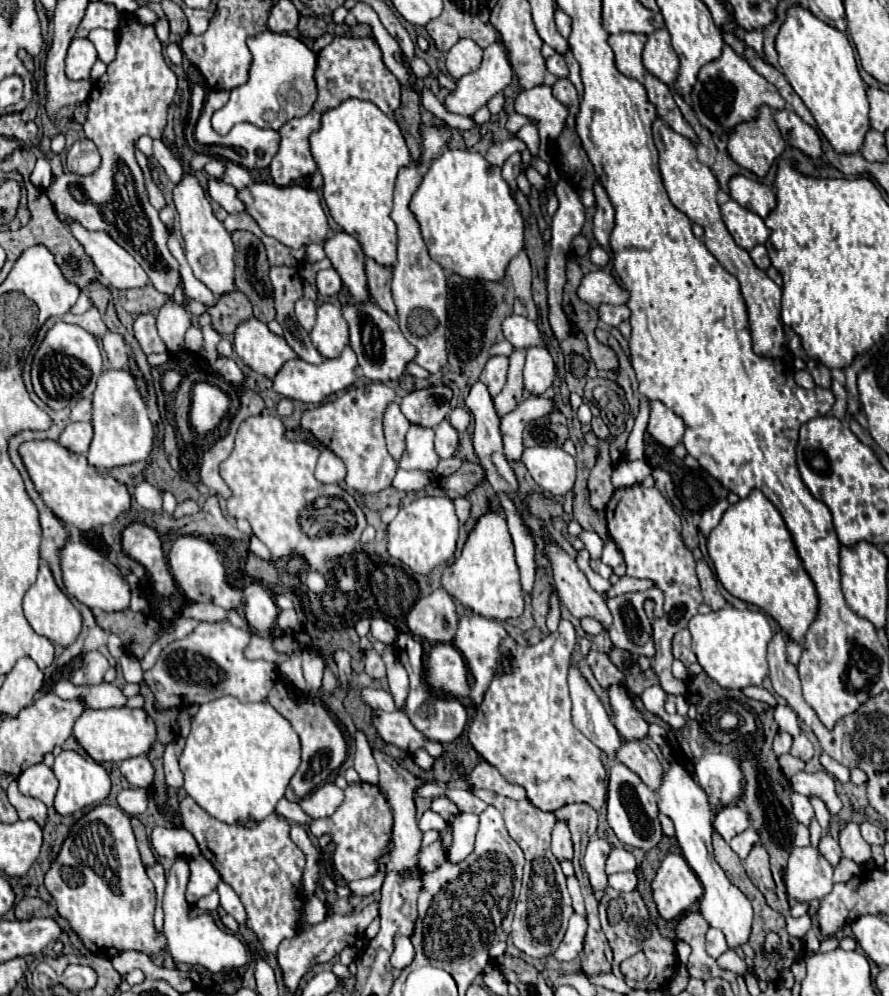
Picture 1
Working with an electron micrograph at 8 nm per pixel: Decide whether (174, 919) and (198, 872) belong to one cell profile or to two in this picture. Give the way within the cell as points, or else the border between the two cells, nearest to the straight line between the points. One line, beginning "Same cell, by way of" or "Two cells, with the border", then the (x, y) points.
Two cells, with the border (187, 860), (188, 882), (185, 892), (185, 898), (187, 899), (189, 906)

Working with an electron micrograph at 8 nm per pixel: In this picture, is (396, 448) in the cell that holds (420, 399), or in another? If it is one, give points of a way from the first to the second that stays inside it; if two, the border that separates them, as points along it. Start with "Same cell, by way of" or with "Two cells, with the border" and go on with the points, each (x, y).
Two cells, with the border (398, 402), (401, 412), (405, 415), (405, 418), (407, 418), (407, 420), (412, 425)

